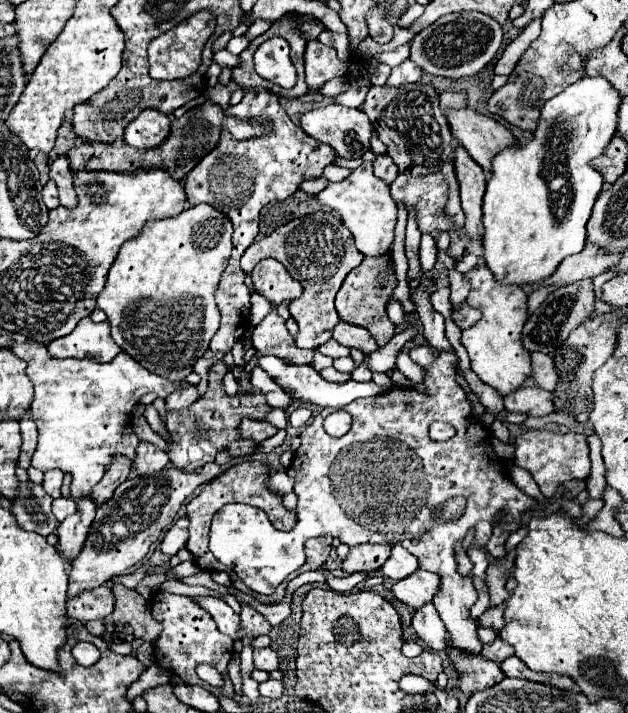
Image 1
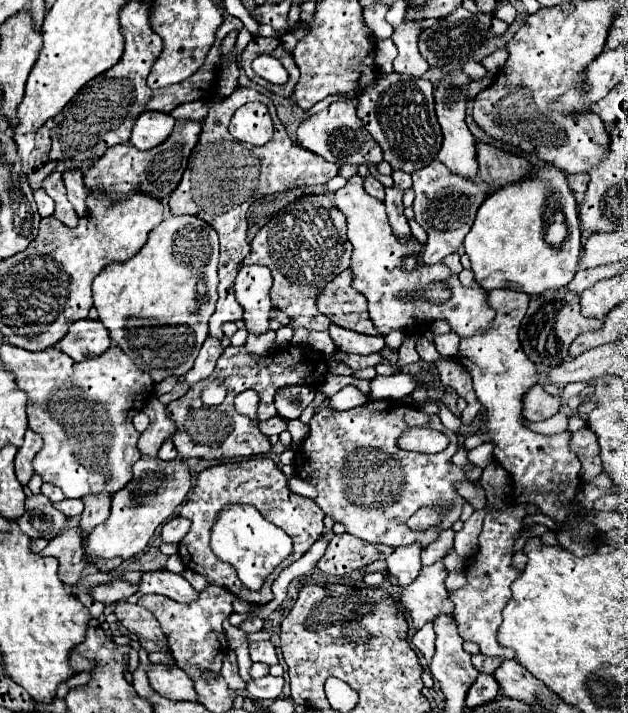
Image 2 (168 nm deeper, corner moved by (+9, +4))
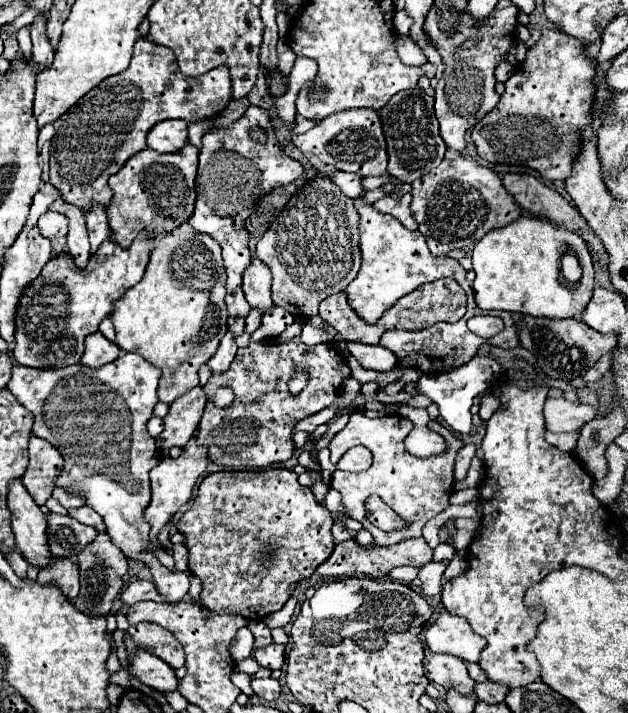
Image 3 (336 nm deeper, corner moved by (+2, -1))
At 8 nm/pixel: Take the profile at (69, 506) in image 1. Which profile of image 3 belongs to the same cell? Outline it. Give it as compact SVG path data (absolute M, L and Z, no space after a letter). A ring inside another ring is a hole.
M84 505L84 507L78 507L78 509L70 509L68 515L74 517L74 519L78 519L78 521L84 523L84 525L90 525L90 527L102 525L102 517L100 517L94 509L90 509L90 507L86 507L86 505Z

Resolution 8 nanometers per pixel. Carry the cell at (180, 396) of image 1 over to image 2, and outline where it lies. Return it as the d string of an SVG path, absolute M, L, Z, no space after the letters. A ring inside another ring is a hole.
M209 336L209 338L203 342L203 346L201 346L201 352L199 352L199 356L197 356L197 360L195 360L193 370L187 372L185 384L195 386L197 382L205 380L205 378L213 372L213 368L215 368L215 364L217 364L217 360L219 360L221 354L223 354L221 338Z

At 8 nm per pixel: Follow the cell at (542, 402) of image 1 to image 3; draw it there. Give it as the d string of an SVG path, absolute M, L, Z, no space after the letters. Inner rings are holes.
M564 397L558 399L546 399L544 405L544 419L546 429L552 433L564 433L564 431L576 431L590 419L594 419L596 407L592 405L574 405L566 401Z

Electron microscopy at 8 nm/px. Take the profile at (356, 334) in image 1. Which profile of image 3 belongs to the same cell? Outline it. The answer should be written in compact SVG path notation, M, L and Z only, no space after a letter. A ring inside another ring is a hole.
M346 341L346 349L350 355L358 359L358 363L366 369L374 371L390 371L396 365L396 359L392 357L392 351L384 349L382 345L364 345L364 343L354 343Z

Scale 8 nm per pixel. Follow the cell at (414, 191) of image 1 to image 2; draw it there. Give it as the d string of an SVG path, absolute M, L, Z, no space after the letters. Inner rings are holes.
M433 160L429 166L413 172L411 176L413 192L417 194L417 222L421 228L425 228L427 236L431 236L431 252L423 252L421 260L425 264L435 264L463 244L463 238L473 226L473 214L477 214L479 206L491 194L491 190L483 182L473 182L453 172L449 174L449 168L439 160Z

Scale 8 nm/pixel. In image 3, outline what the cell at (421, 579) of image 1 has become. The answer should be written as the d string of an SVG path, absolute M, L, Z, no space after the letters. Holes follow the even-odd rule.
M434 597L434 601L438 603L438 615L436 621L428 625L424 631L426 645L430 647L430 651L452 653L462 661L478 661L480 651L486 645L486 639L476 635L470 629L468 621L464 621L464 617L456 617L448 613L442 607L440 597Z

